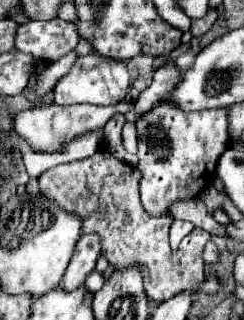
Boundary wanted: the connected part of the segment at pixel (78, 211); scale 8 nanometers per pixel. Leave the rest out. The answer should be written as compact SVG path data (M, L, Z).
M98 149L93 155L80 161L57 165L49 171L45 171L39 177L39 191L43 197L55 201L63 211L71 211L77 217L81 217L81 233L97 233L101 239L101 255L113 265L115 269L125 269L131 265L137 265L143 273L143 287L149 295L149 301L163 303L171 299L173 295L179 295L181 291L195 291L201 285L203 279L203 247L211 239L211 235L205 229L195 228L184 237L177 251L169 245L169 227L173 219L165 213L159 217L149 215L139 199L139 179L141 173L115 158L108 150Z

